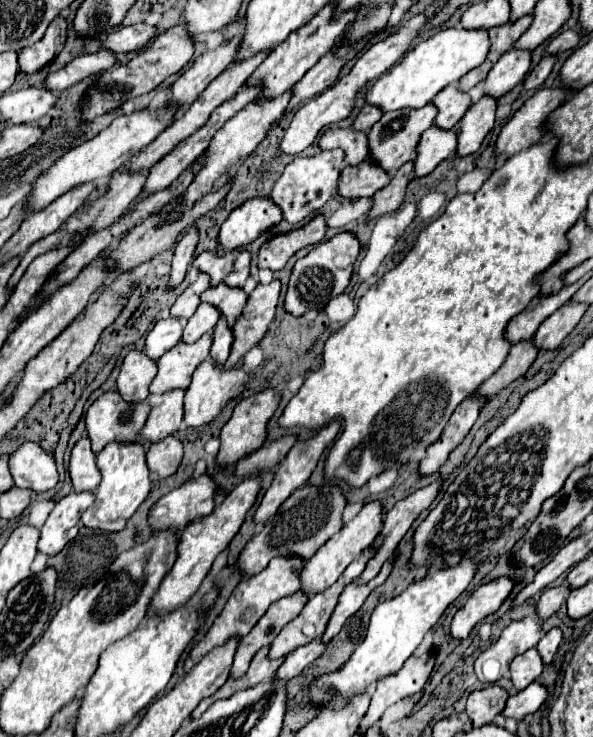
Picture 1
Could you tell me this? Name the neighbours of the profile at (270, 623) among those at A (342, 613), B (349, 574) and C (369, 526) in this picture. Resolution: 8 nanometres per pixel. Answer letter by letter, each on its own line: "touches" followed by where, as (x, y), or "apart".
A: apart
B: touches (289, 621)
C: touches (304, 592)

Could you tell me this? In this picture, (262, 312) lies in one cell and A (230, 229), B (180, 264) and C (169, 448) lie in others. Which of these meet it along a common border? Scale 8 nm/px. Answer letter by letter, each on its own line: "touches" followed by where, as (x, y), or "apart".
A: apart
B: apart
C: apart

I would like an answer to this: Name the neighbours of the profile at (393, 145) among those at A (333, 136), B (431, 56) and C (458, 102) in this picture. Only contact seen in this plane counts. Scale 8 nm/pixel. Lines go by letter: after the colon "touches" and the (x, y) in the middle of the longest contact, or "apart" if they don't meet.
A: touches (368, 144)
B: touches (406, 107)
C: touches (436, 111)

